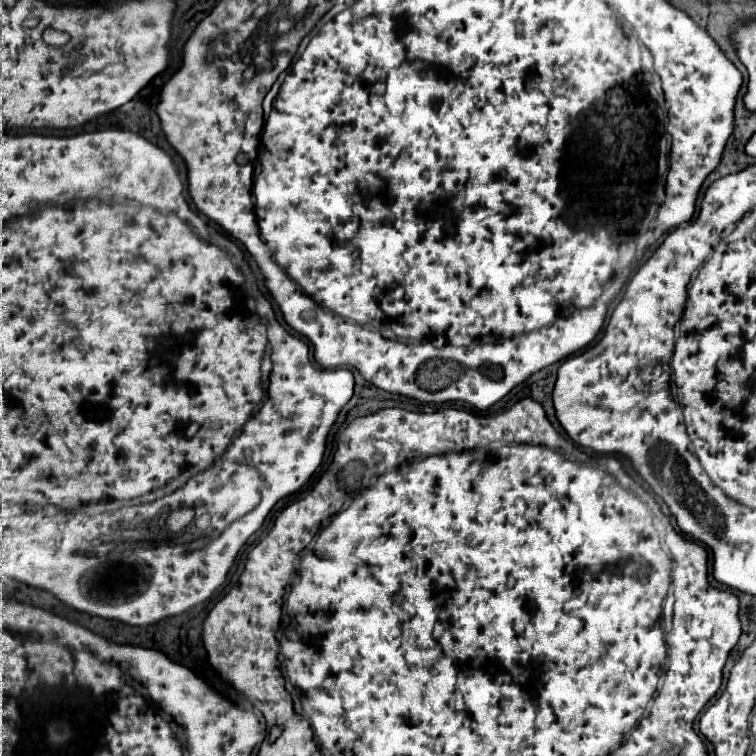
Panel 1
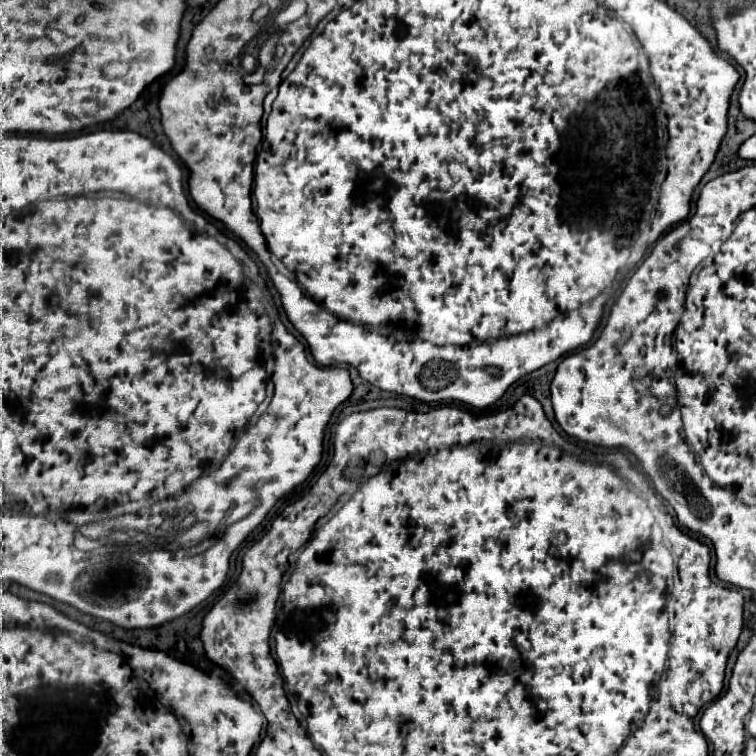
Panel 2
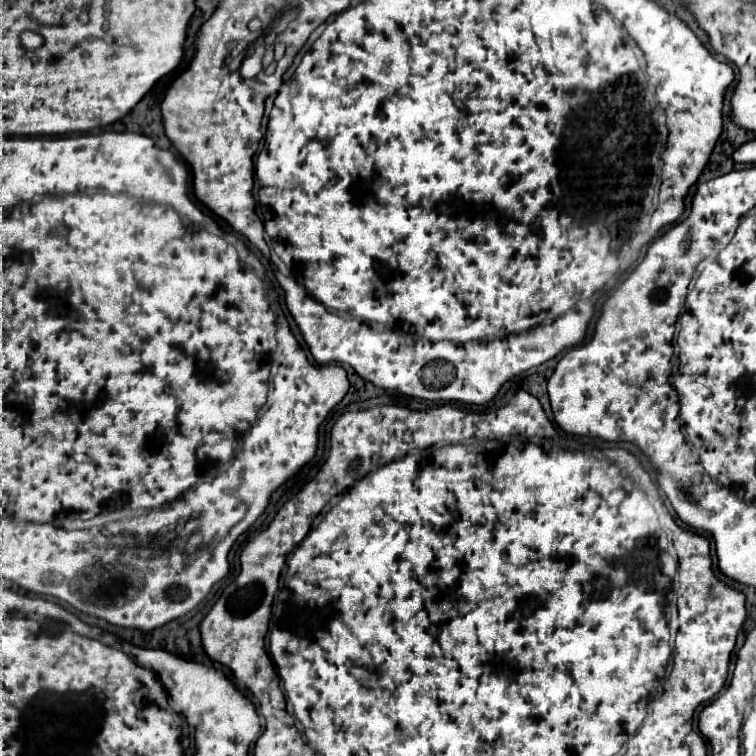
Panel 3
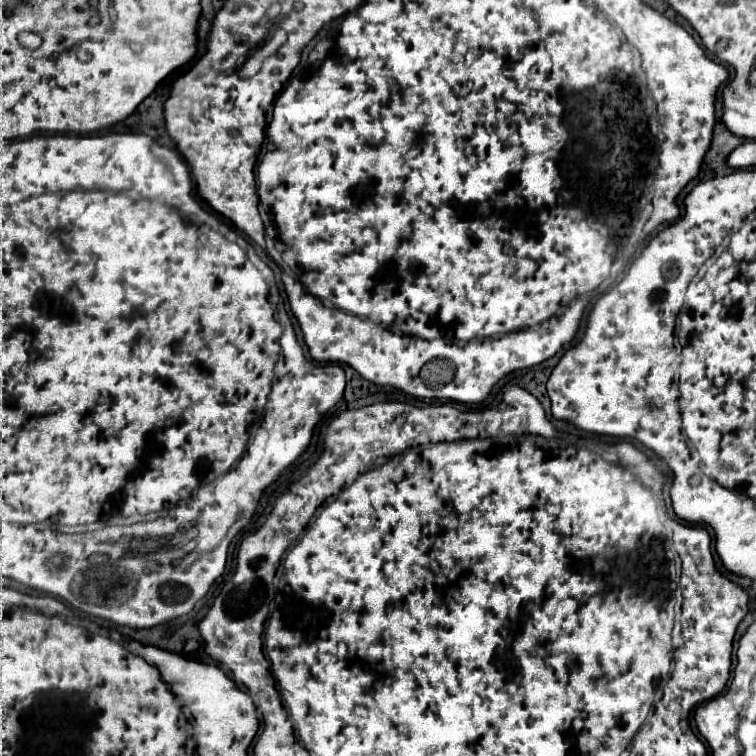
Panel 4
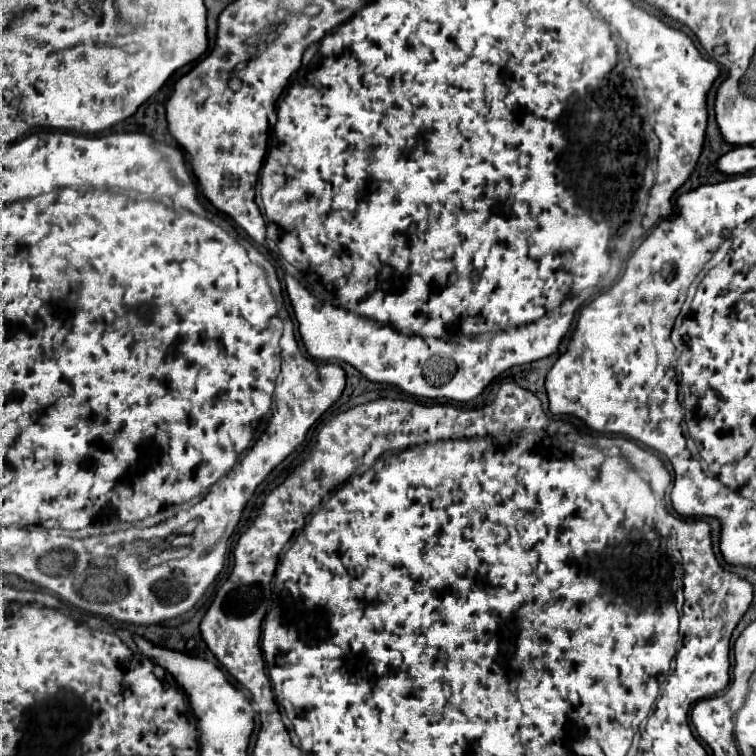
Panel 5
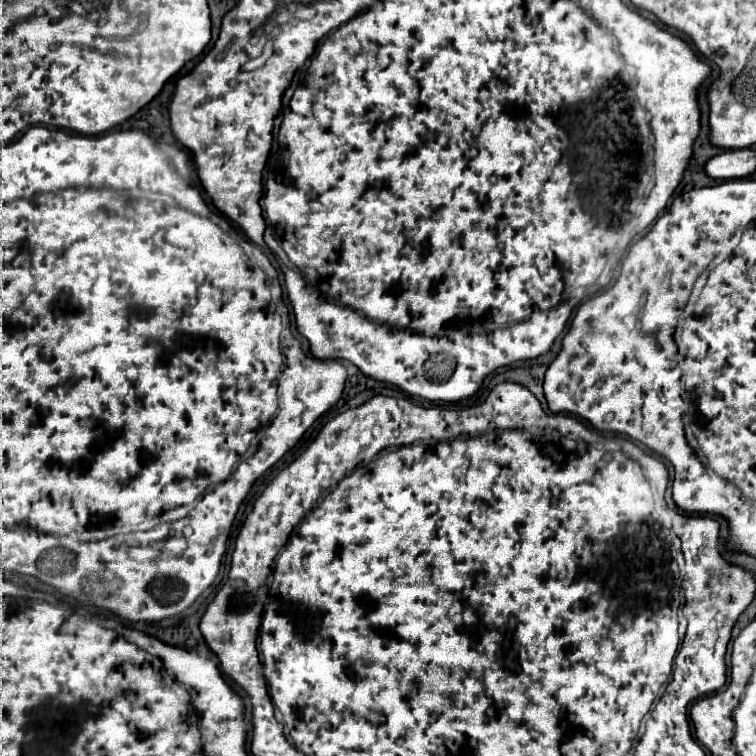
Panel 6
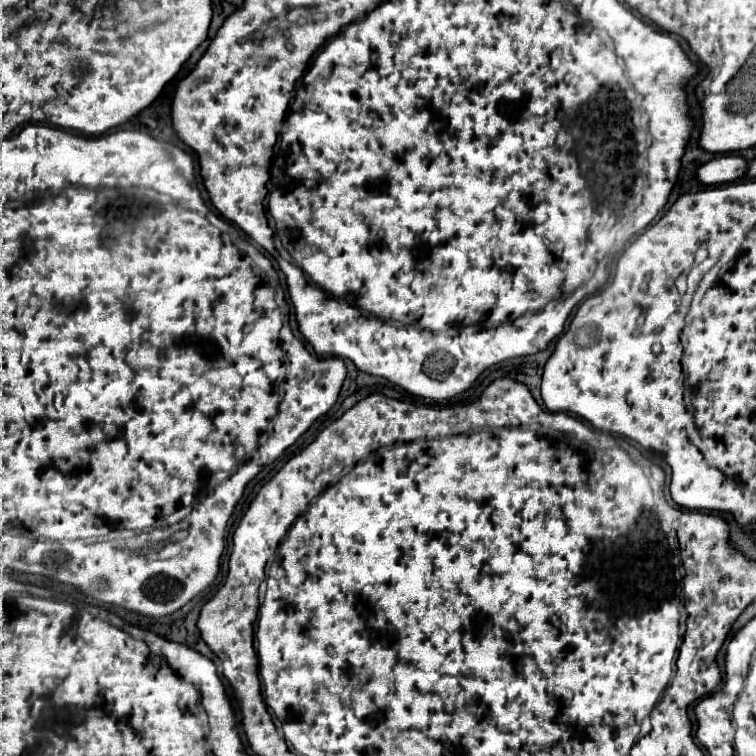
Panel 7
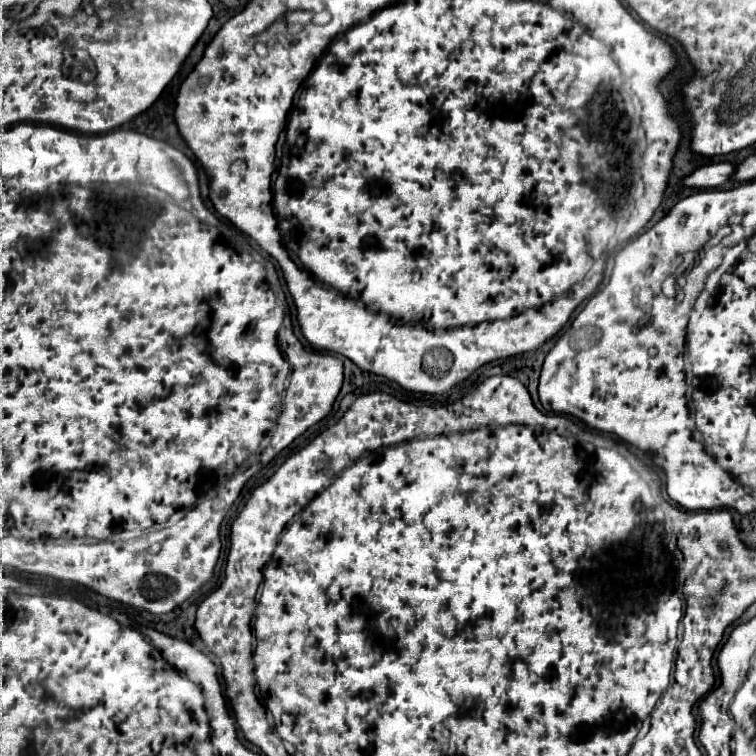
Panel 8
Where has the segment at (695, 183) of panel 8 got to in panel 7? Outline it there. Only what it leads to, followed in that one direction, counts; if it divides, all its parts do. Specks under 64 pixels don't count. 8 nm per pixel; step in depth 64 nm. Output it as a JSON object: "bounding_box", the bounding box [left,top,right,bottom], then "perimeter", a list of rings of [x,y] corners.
{"bounding_box":[698,156,748,186],"perimeter":[[[718,156],[698,168],[698,180],[706,186],[730,184],[744,178],[748,172],[748,160],[744,156]]]}

